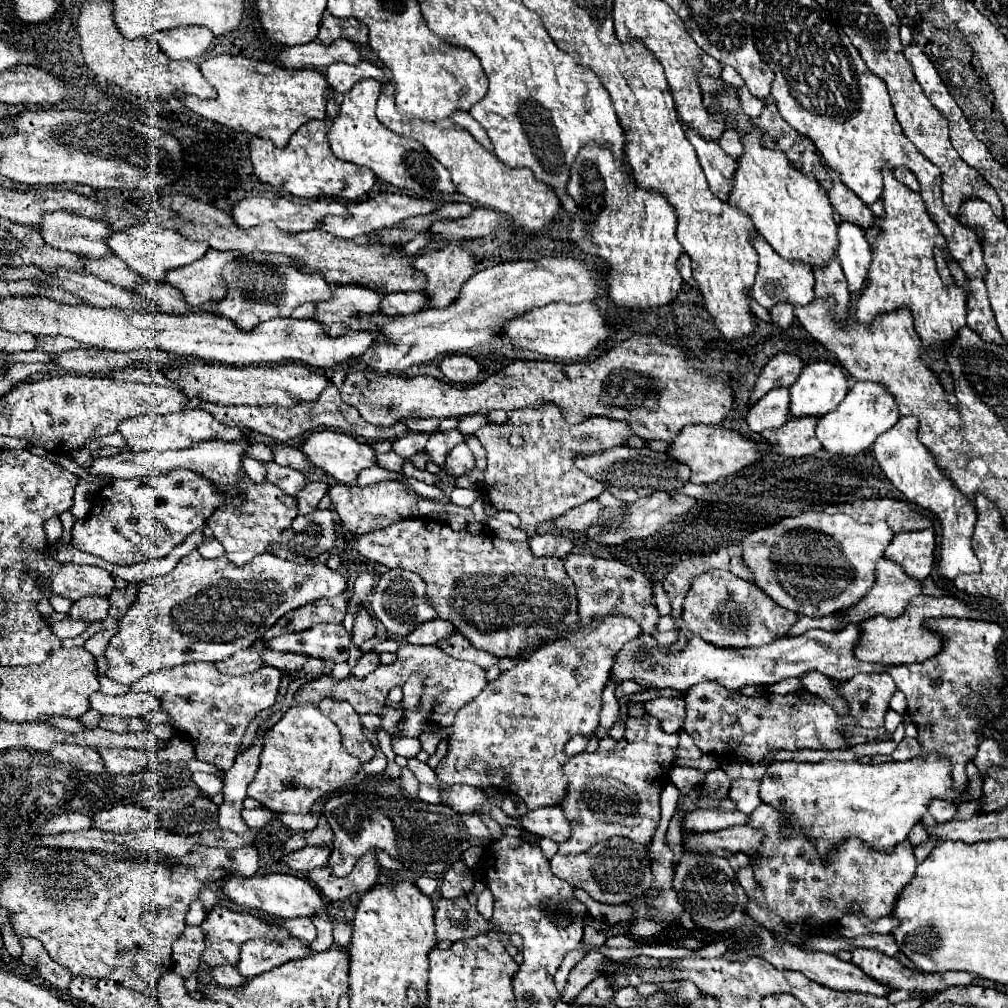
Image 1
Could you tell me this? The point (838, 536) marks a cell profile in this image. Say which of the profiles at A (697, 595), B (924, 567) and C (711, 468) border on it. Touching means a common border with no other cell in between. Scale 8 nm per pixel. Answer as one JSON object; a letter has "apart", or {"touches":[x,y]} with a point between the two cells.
{"A":{"touches":[774,600]},"B":{"touches":[888,545]},"C":"apart"}

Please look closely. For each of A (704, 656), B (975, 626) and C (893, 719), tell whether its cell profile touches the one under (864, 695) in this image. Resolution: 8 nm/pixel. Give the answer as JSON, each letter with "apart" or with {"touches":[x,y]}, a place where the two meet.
{"A":{"touches":[859,673]},"B":{"touches":[892,680]},"C":{"touches":[884,718]}}

